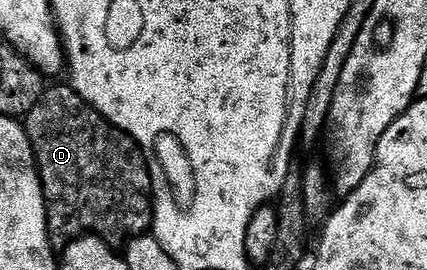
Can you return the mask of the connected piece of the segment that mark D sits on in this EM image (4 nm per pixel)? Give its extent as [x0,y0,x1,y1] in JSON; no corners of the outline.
[26,84,152,248]

